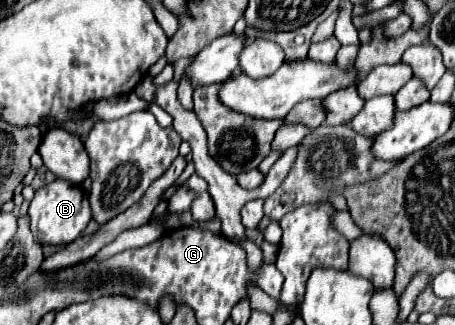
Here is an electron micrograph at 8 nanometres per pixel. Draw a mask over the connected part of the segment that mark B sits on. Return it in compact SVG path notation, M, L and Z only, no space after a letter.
M60 179L52 181L36 191L36 195L30 203L28 215L32 221L34 239L42 245L68 245L68 243L72 243L74 239L78 239L82 235L88 221L92 219L86 193L80 187L72 187L70 183L60 181Z

